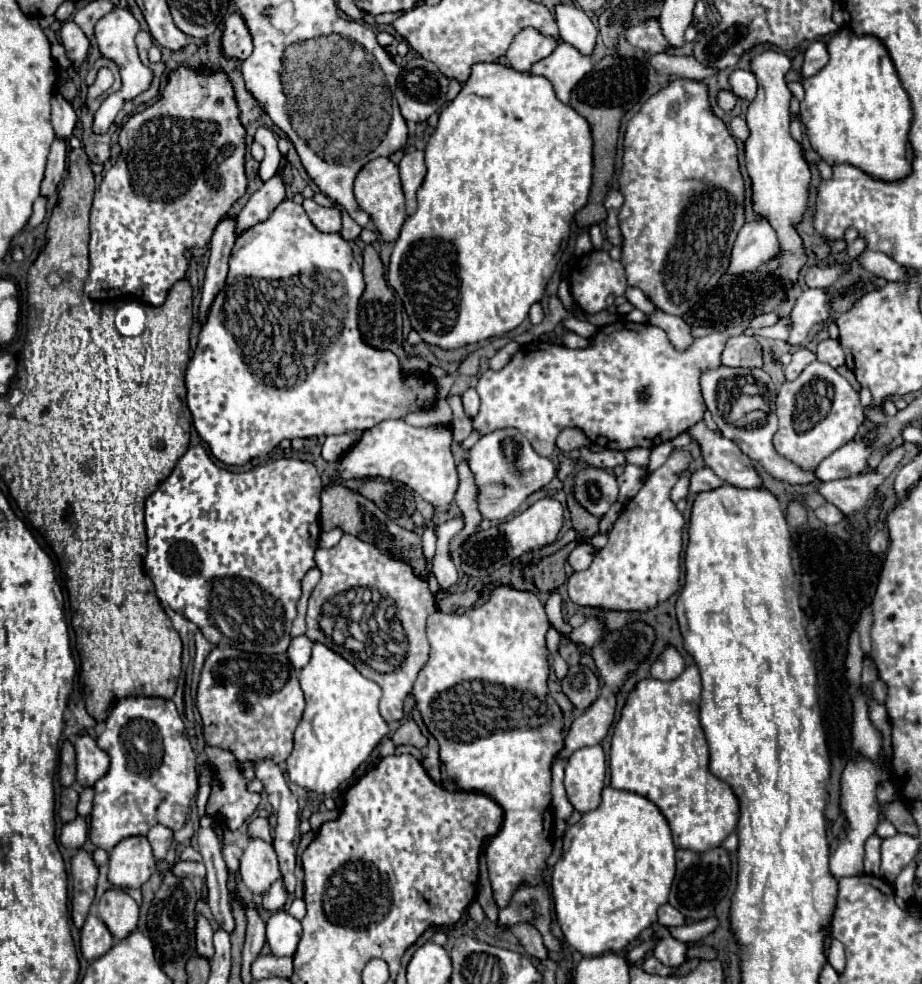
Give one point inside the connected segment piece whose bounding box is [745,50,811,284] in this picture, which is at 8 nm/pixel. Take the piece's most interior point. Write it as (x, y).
(780, 175)

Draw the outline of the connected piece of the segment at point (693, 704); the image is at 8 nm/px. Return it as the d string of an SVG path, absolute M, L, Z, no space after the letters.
M687 666L685 672L677 678L677 680L671 680L671 682L661 682L661 680L653 680L653 678L645 678L641 680L635 690L629 694L627 698L627 704L621 712L621 718L619 722L615 724L615 732L613 732L613 740L611 740L611 752L609 752L609 770L611 770L611 786L615 790L627 790L627 792L635 792L647 800L651 800L659 810L661 814L667 818L669 822L669 828L671 828L671 834L673 834L673 842L677 848L687 848L687 850L693 850L693 852L707 852L709 848L717 848L723 844L723 840L735 832L737 828L737 820L739 820L739 802L733 794L733 790L723 782L719 780L717 776L713 776L709 772L709 746L707 746L707 740L705 740L705 734L703 734L703 728L699 724L699 698L701 698L701 678L699 678L699 670L697 666Z

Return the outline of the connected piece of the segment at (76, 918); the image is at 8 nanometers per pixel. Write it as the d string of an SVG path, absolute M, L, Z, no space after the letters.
M79 850L73 856L71 876L73 876L71 918L73 918L73 924L81 928L91 908L91 902L95 898L95 886L97 886L97 864L85 850Z

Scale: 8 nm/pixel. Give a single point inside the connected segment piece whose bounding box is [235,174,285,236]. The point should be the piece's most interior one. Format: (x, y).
(270, 195)

